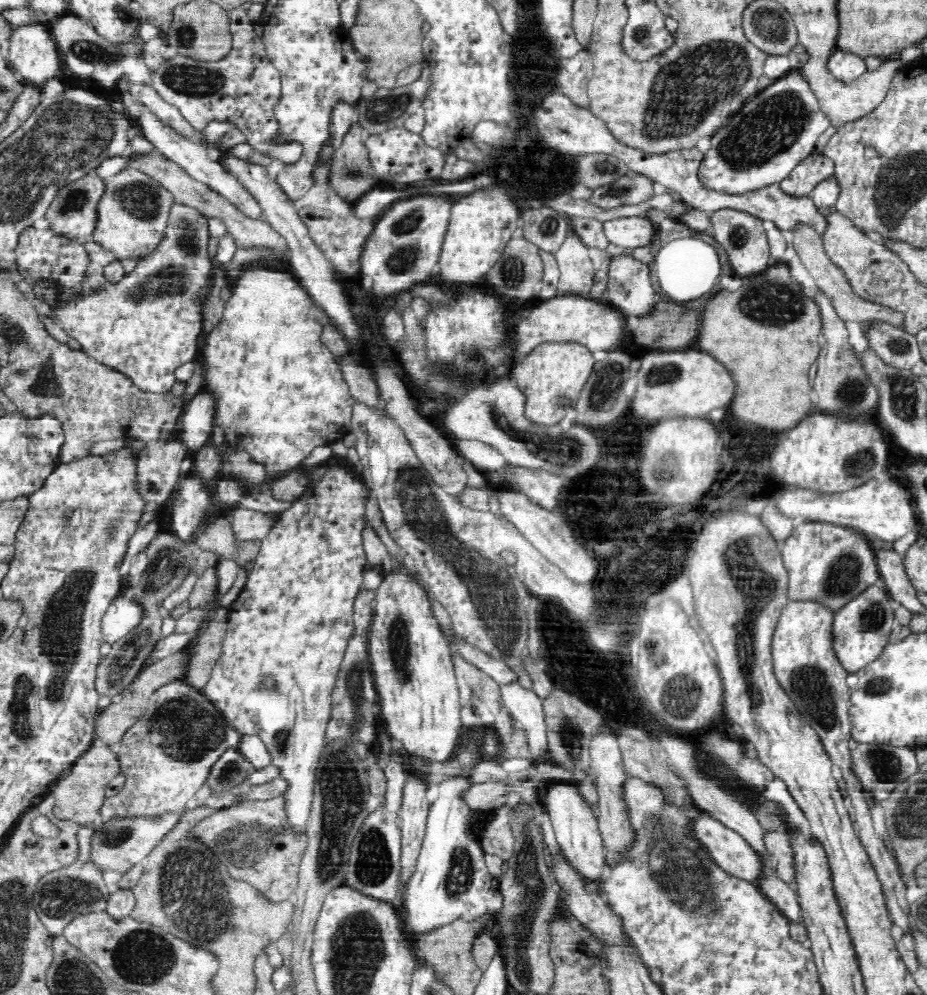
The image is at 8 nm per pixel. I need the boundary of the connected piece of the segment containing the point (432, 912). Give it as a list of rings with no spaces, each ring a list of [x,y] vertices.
[[[462,775],[442,779],[438,787],[438,796],[429,806],[422,850],[418,860],[416,860],[412,878],[406,884],[405,893],[403,894],[405,908],[402,910],[402,920],[406,934],[411,942],[415,944],[415,947],[420,938],[424,938],[424,936],[442,928],[442,926],[452,924],[452,921],[458,917],[466,919],[477,930],[482,915],[490,912],[494,916],[503,906],[503,900],[499,895],[500,881],[488,872],[484,860],[485,852],[482,850],[478,837],[482,818],[474,815],[470,805],[462,799],[462,792],[466,792],[470,788],[470,784],[472,784],[472,779],[462,777]]]

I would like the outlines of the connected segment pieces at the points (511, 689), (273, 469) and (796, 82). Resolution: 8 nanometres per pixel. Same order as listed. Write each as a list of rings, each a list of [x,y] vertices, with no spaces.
[[[519,683],[500,685],[500,691],[500,707],[522,724],[533,764],[544,761],[548,744],[542,699],[533,690],[525,689]]]
[[[254,262],[254,266],[246,266],[242,270],[242,276],[238,282],[234,282],[231,287],[231,296],[225,302],[222,320],[216,324],[216,328],[206,334],[204,346],[199,349],[197,358],[203,363],[204,383],[201,390],[207,390],[215,396],[217,401],[217,414],[215,423],[224,429],[224,445],[228,451],[247,451],[257,463],[262,463],[266,467],[266,478],[264,483],[271,482],[286,471],[302,466],[303,460],[311,456],[311,452],[318,446],[334,444],[335,440],[349,432],[351,428],[351,418],[353,406],[357,401],[349,394],[348,384],[342,376],[342,368],[335,356],[324,343],[322,343],[322,330],[328,323],[328,315],[316,303],[310,300],[310,295],[299,286],[294,279],[294,275],[289,270],[280,270],[261,266],[261,262]]]
[[[792,70],[782,78],[773,80],[773,83],[744,103],[743,107],[713,134],[710,149],[698,168],[698,177],[706,182],[709,190],[718,190],[725,194],[746,194],[764,186],[780,184],[803,158],[813,154],[818,138],[830,125],[830,119],[822,110],[809,82],[800,70]]]

